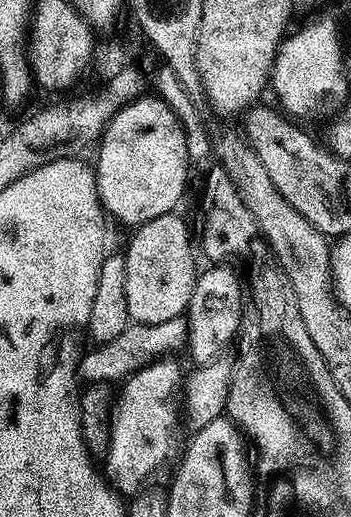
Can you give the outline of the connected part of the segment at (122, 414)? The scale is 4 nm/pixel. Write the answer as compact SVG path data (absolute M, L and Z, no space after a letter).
M165 358L147 364L122 381L117 392L115 411L111 415L111 445L105 457L105 475L120 494L135 494L148 483L147 479L162 466L171 452L171 431L175 428L177 393L181 388L179 368Z

